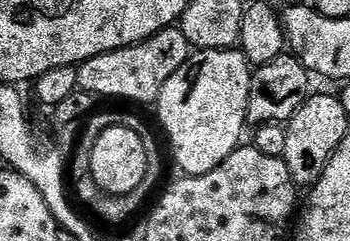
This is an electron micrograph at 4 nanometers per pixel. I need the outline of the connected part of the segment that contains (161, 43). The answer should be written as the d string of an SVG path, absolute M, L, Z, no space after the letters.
M174 25L155 33L150 39L124 47L99 57L91 57L77 67L77 85L80 90L109 99L130 99L133 103L152 104L157 94L167 85L167 77L188 61L191 48L180 26Z

